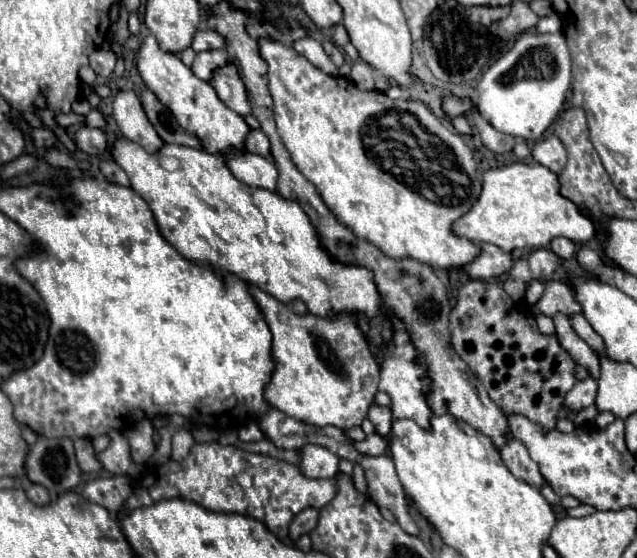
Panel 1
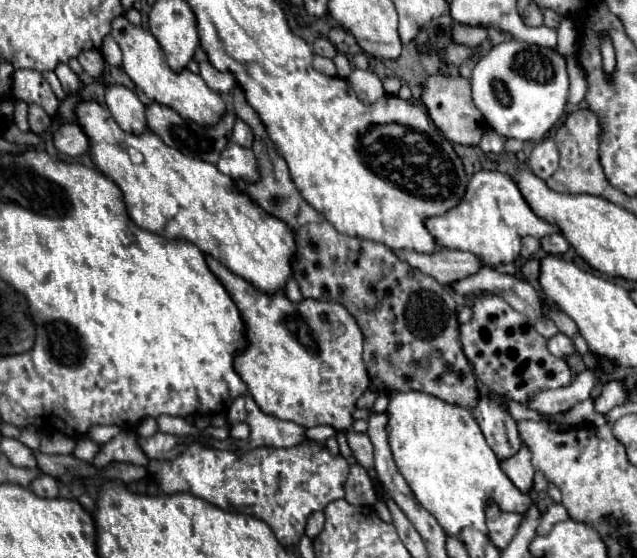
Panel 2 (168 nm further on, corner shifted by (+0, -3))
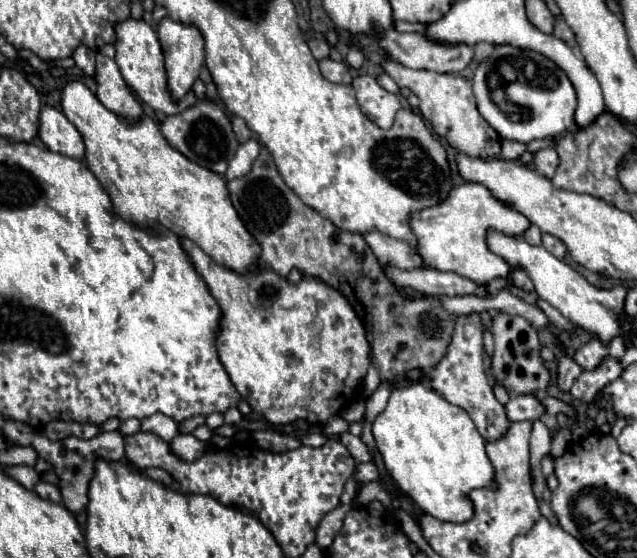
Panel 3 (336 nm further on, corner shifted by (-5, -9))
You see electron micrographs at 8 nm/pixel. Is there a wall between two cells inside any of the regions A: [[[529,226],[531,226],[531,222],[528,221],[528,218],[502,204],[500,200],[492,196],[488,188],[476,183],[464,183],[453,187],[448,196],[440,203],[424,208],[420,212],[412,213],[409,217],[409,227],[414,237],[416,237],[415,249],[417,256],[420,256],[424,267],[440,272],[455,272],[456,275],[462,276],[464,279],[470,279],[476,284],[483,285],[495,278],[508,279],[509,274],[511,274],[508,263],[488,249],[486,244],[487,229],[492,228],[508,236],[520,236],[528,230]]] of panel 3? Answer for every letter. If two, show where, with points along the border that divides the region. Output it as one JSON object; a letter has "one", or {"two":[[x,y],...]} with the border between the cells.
{"A":"one"}

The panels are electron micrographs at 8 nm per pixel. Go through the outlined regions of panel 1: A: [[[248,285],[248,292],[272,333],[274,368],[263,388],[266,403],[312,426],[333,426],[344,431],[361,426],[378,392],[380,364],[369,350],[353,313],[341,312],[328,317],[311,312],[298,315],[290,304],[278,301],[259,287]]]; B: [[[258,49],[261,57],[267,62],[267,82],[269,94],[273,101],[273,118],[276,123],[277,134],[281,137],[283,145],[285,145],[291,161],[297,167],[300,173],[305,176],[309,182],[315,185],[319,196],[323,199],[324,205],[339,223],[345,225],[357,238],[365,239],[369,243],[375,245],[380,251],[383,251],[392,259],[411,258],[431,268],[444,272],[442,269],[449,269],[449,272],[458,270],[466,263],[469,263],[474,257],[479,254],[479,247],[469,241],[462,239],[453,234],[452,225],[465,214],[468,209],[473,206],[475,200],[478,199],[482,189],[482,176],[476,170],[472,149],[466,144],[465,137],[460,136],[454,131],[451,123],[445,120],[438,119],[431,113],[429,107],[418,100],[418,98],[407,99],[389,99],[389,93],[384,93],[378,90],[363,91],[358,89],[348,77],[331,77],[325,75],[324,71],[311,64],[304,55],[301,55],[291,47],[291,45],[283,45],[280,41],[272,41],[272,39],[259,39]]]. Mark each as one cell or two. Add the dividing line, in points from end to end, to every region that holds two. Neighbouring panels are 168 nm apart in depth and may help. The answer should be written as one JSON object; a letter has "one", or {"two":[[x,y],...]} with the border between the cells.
{"A":"one","B":"one"}

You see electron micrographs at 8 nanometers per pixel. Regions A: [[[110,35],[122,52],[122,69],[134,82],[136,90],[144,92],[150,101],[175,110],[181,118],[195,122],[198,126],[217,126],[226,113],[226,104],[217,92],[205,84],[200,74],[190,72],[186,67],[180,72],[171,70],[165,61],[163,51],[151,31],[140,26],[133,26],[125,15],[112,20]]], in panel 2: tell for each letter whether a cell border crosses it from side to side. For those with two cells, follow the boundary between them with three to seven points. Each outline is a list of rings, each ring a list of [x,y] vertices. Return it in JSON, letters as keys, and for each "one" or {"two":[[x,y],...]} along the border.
{"A":"one"}

